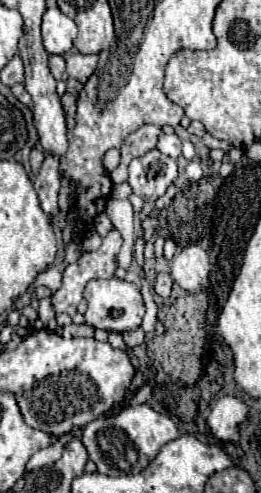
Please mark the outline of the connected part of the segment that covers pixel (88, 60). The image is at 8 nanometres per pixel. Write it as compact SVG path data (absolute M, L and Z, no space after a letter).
M72 53L66 57L66 71L70 79L76 79L80 83L86 83L88 77L94 73L98 63L98 55L82 55L82 53Z

